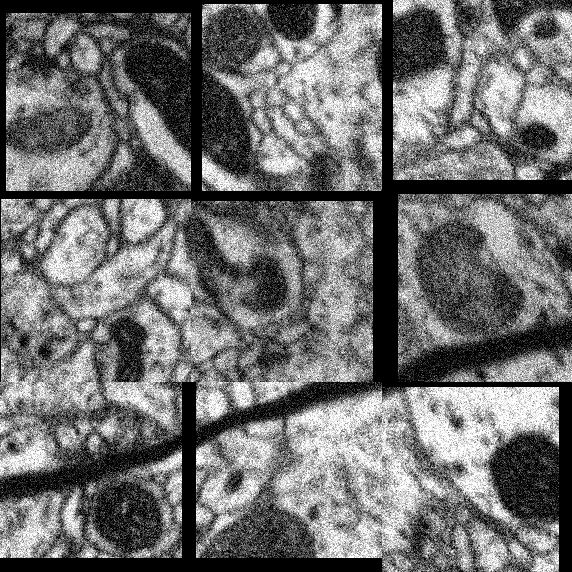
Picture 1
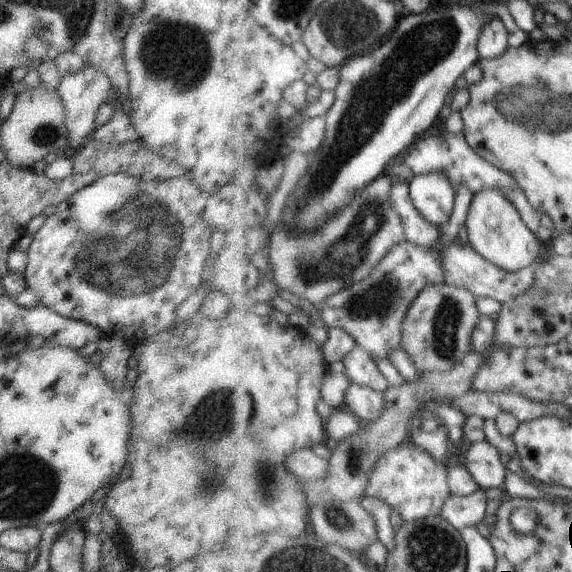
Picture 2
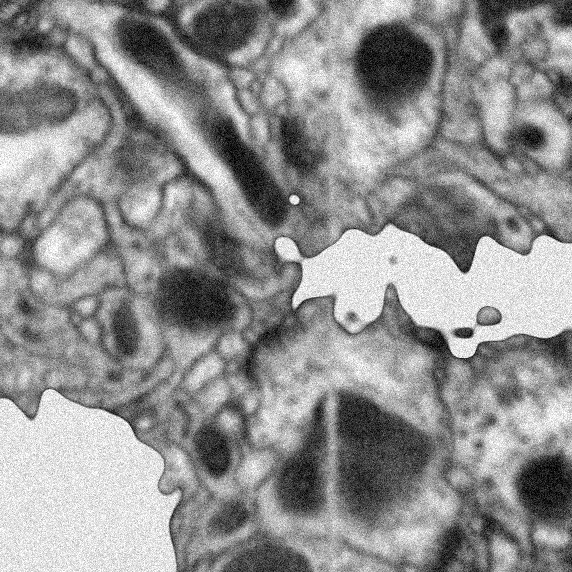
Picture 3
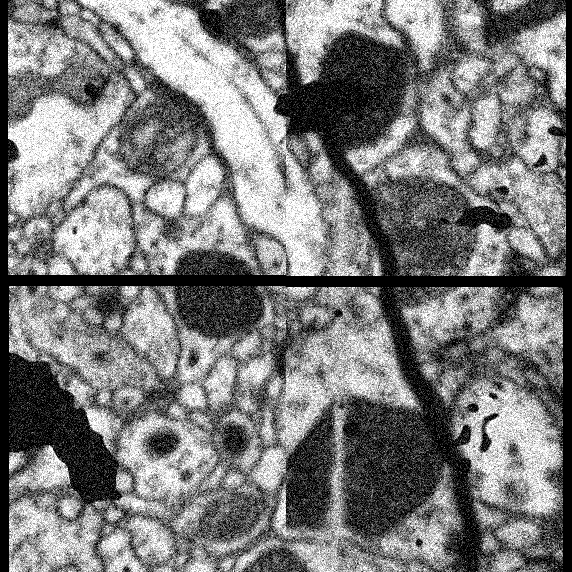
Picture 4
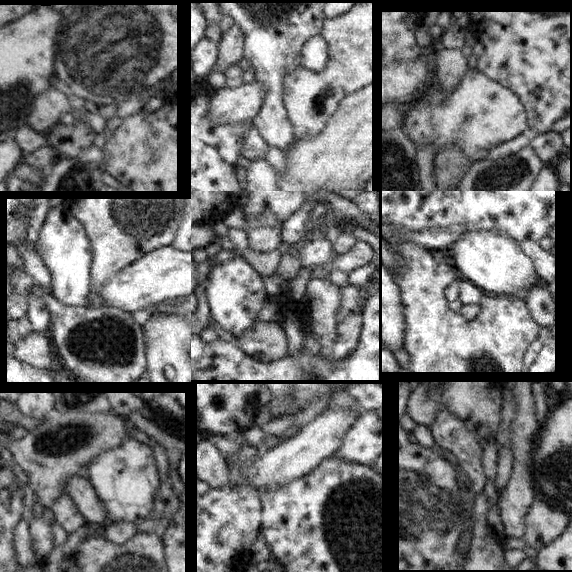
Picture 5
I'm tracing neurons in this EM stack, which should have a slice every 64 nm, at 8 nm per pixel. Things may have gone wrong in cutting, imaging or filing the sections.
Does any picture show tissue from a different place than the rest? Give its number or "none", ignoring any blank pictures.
5

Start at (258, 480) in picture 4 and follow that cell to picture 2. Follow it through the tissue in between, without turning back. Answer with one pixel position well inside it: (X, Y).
(303, 465)

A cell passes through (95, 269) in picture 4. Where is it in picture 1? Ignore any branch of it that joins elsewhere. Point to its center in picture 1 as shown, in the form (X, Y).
(80, 245)

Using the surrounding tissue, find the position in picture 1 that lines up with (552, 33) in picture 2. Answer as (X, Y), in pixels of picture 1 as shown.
(27, 54)

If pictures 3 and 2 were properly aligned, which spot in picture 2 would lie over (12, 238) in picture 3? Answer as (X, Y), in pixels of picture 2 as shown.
(559, 238)

